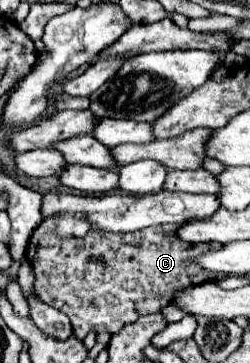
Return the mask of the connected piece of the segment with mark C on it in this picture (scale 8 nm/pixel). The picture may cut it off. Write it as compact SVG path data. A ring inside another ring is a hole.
M48 217L44 219L36 231L34 241L30 239L28 245L28 261L34 263L34 275L36 275L36 293L54 309L60 309L64 315L68 315L74 335L84 339L88 331L96 333L118 333L126 323L136 321L140 315L156 313L166 307L176 291L182 291L190 285L200 285L204 281L220 281L228 275L214 273L208 269L202 269L194 259L200 255L206 255L210 251L222 249L218 243L194 243L188 245L182 241L178 233L178 225L156 225L134 233L88 233L86 237L58 237L56 235L56 219Z

